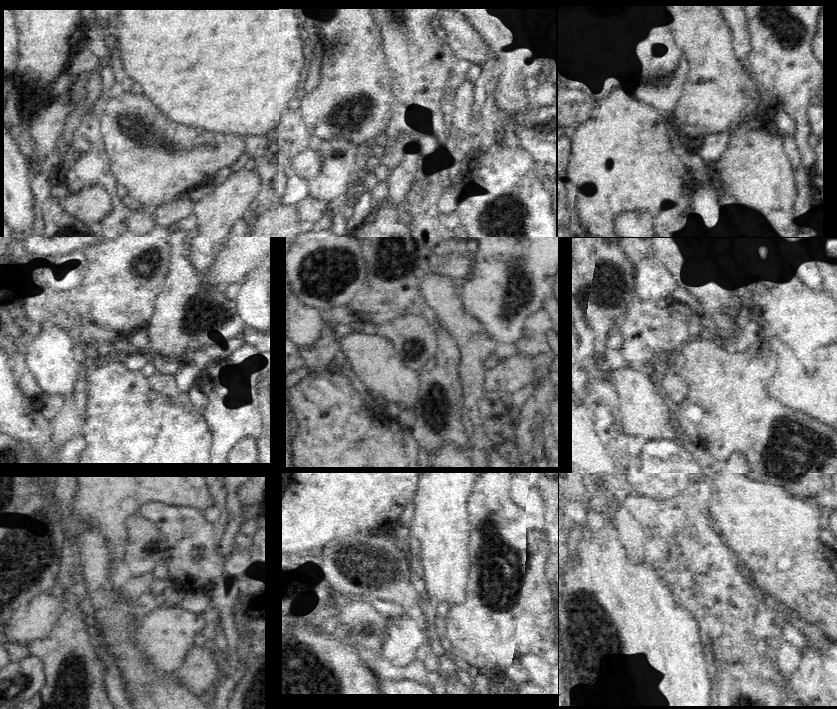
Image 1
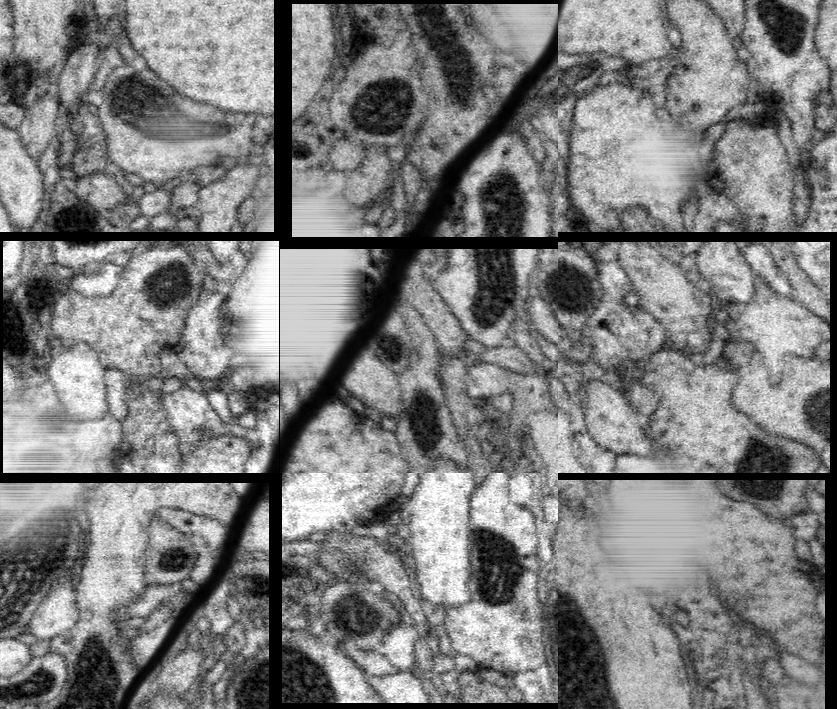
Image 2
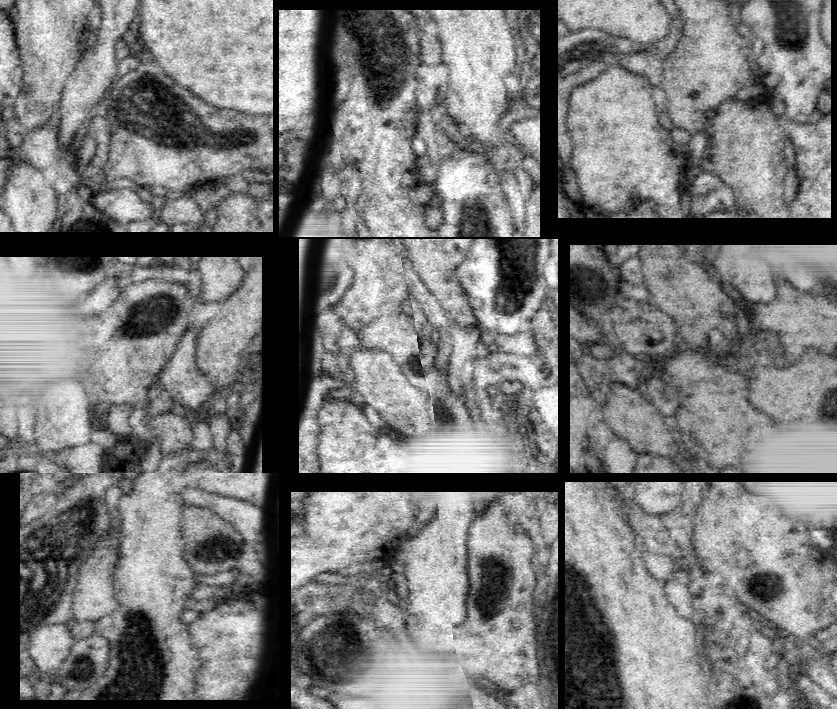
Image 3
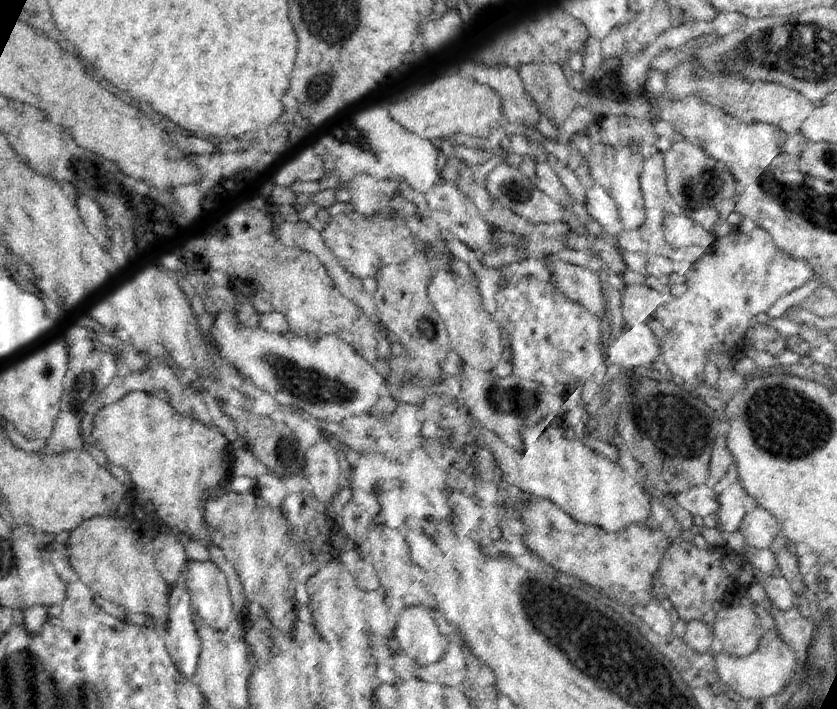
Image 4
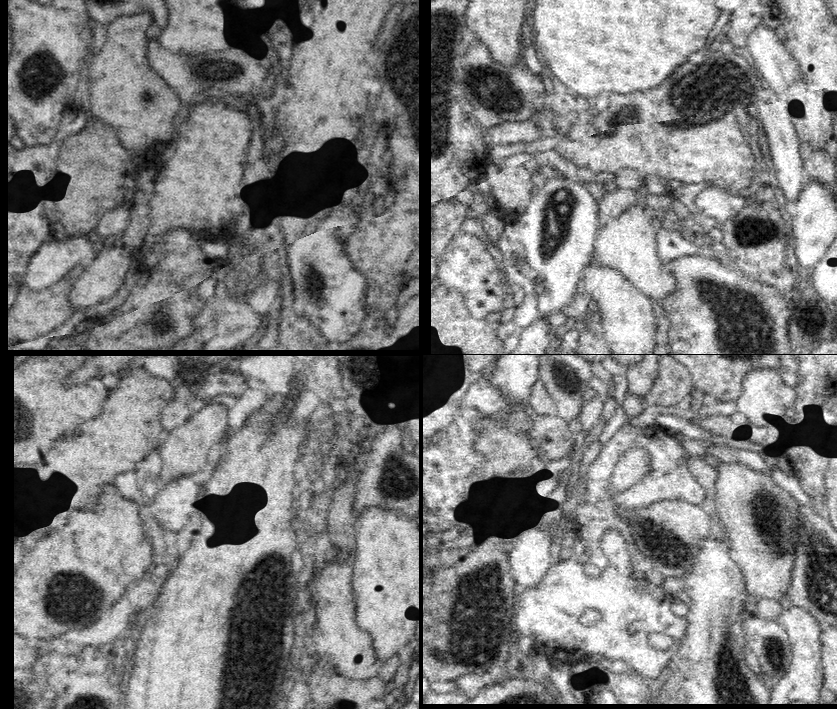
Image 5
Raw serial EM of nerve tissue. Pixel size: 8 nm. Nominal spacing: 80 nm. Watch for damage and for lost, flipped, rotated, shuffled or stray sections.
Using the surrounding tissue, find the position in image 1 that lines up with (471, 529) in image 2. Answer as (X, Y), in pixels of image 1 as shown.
(473, 534)

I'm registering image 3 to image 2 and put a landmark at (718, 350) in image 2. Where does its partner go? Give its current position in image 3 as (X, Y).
(737, 346)

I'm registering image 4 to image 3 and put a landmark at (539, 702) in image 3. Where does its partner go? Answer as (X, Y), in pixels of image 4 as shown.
(656, 627)

